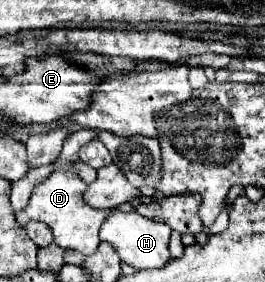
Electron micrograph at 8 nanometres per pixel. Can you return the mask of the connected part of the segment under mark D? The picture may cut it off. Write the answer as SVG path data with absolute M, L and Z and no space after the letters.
M81 129L81 131L73 133L65 141L63 153L59 155L59 159L53 163L55 165L55 173L49 179L45 179L41 185L37 185L33 189L33 195L29 199L29 205L23 211L17 213L17 223L21 227L25 227L29 221L43 221L43 223L47 223L53 229L55 243L61 249L77 249L83 255L93 255L97 251L101 223L109 217L109 211L111 211L111 209L105 209L105 211L93 209L93 207L89 207L83 201L83 193L85 193L85 187L87 185L73 171L73 163L79 159L77 157L79 147L83 147L85 143L89 143L91 139L95 139L97 135L99 133L95 129Z

